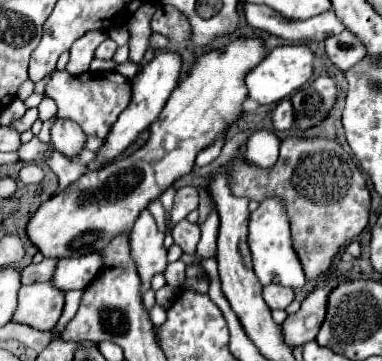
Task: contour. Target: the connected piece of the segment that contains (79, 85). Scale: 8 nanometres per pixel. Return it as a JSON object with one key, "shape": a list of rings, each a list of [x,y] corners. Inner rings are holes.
{"shape":[[[54,71],[52,79],[46,85],[46,95],[56,101],[58,117],[76,121],[84,133],[104,139],[112,125],[116,123],[122,109],[130,103],[132,87],[126,77],[122,77],[116,71],[104,71],[104,73],[82,73],[82,75],[70,75],[66,71]]]}

